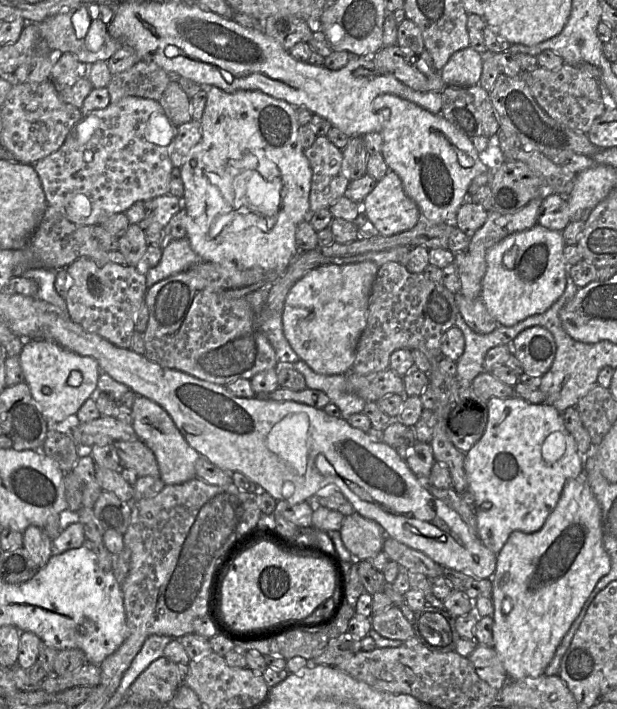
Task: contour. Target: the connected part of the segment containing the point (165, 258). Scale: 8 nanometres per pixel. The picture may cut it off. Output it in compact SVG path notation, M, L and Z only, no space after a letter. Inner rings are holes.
M186 237L168 239L162 251L163 254L159 264L155 267L144 269L147 288L173 274L188 270L193 265L203 261L192 249Z

